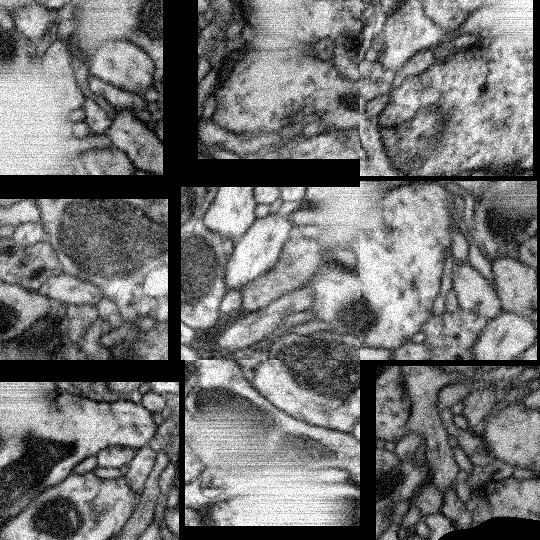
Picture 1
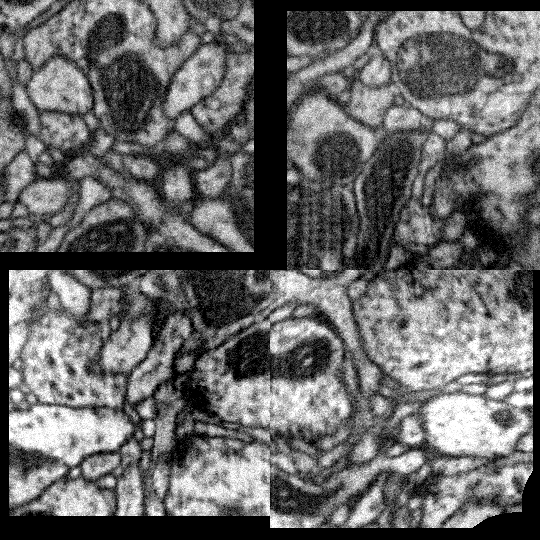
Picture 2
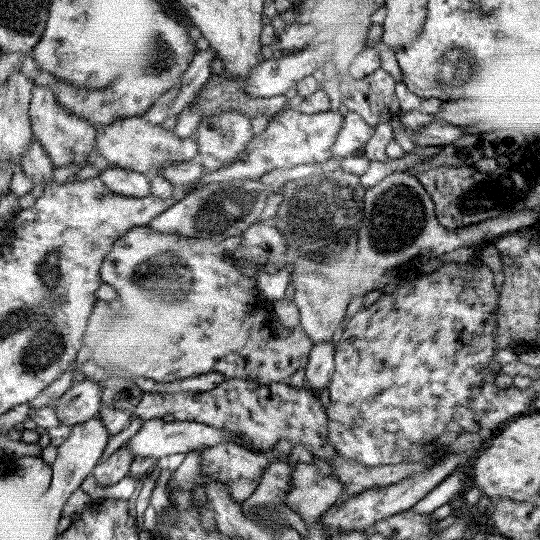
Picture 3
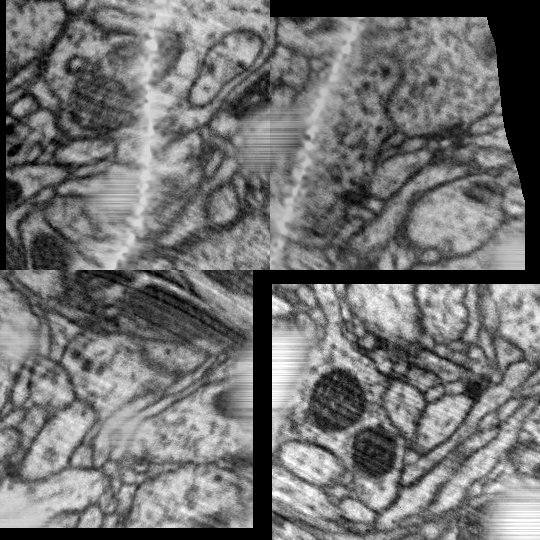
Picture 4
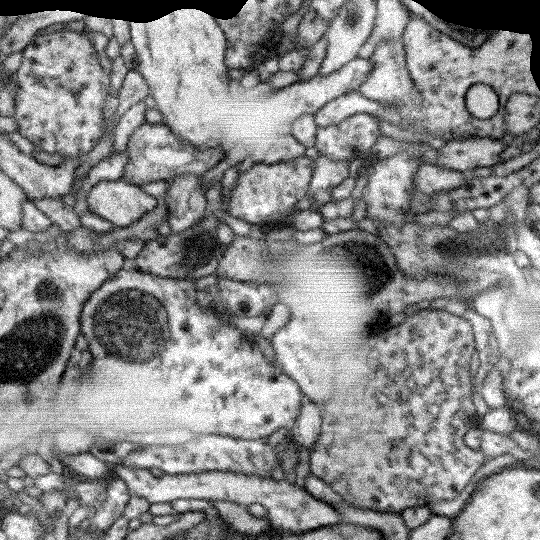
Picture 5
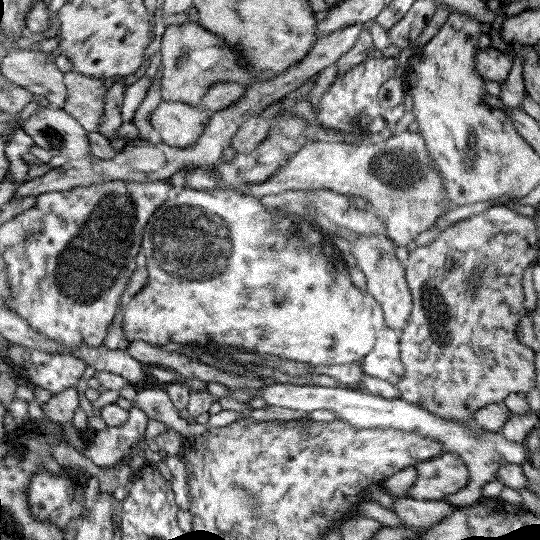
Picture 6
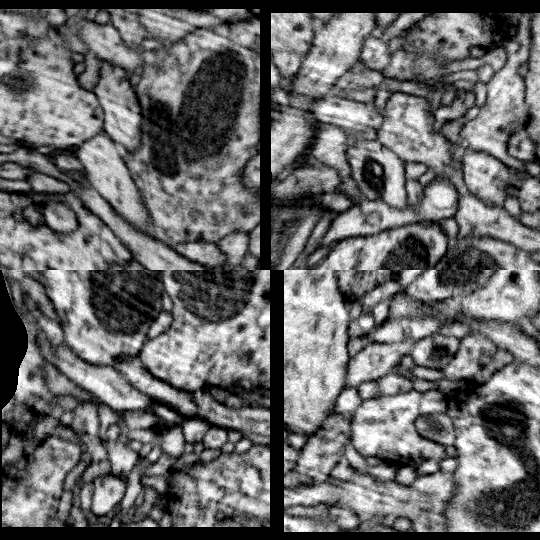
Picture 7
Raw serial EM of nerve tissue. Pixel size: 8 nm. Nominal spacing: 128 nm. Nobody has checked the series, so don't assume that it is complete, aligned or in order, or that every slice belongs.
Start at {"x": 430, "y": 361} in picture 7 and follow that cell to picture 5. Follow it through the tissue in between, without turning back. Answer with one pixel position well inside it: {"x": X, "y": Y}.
{"x": 337, "y": 110}

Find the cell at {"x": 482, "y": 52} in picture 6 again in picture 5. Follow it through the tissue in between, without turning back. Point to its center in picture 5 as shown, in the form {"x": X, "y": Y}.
{"x": 429, "y": 178}

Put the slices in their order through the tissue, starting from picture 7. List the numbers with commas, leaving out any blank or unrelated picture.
7, 6, 5, 3, 4, 1, 2

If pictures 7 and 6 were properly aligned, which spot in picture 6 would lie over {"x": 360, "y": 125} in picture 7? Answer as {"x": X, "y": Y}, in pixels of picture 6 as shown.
{"x": 42, "y": 101}

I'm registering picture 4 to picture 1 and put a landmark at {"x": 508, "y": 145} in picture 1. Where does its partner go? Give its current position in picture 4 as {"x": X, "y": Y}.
{"x": 434, "y": 117}

